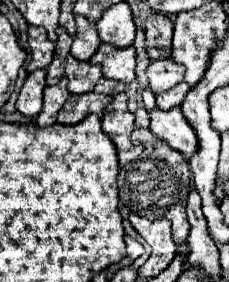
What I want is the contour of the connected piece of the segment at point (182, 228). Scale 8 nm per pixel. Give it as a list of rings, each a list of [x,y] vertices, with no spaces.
[[[153,137],[147,141],[141,141],[143,153],[139,159],[127,163],[127,167],[121,167],[117,185],[119,185],[119,199],[121,205],[129,205],[133,213],[147,217],[147,219],[169,219],[173,223],[173,239],[175,241],[185,241],[189,235],[189,223],[187,215],[183,211],[187,203],[187,193],[189,193],[189,165],[187,159],[167,147],[163,139]]]

